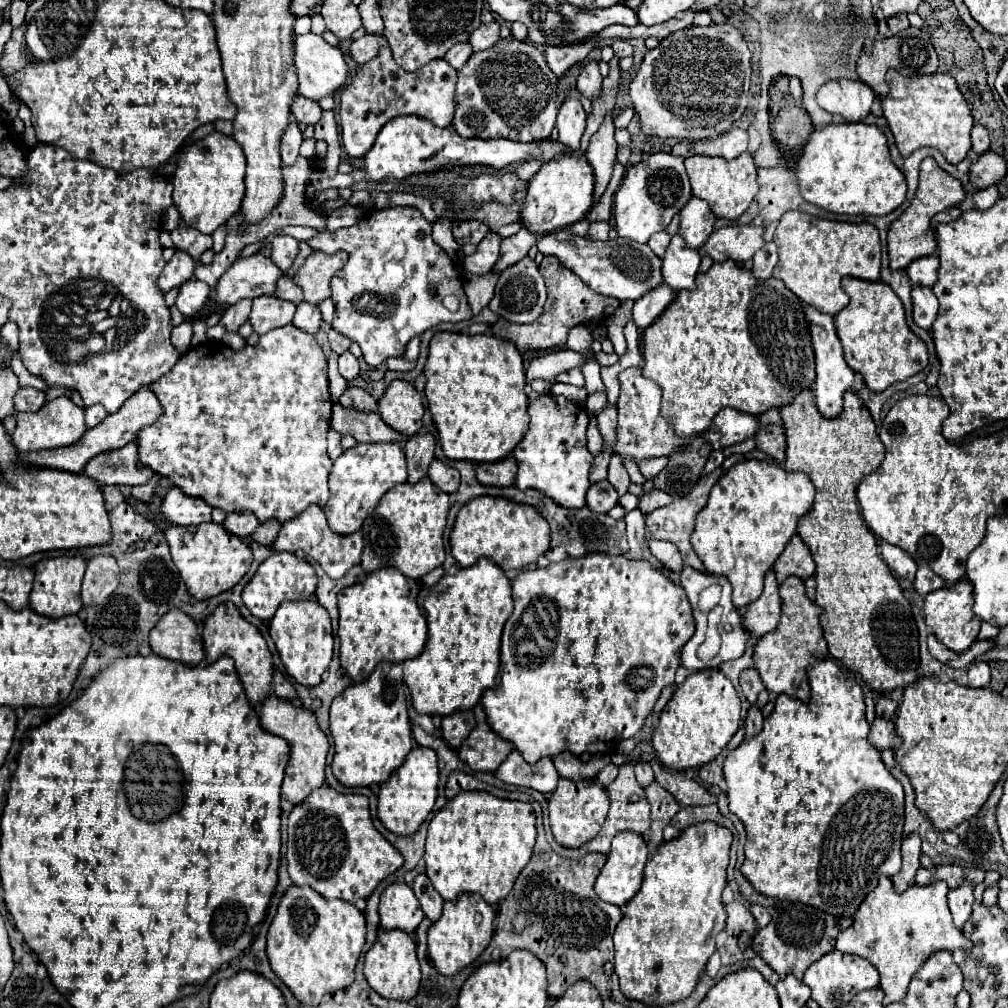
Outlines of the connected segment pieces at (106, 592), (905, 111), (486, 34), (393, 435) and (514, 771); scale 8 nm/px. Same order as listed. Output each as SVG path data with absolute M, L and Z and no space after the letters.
M96 555L88 561L82 583L82 603L100 605L118 587L118 563L114 555Z
M890 69L886 73L886 81L890 85L890 93L882 99L882 109L902 155L914 153L922 147L934 147L950 163L960 163L968 157L972 149L970 131L974 125L974 117L968 109L966 99L956 87L956 81L950 75L934 73L920 77L904 77L898 71Z
M492 21L488 25L480 25L476 31L472 31L470 45L474 51L484 51L484 49L490 49L498 39L500 39L500 23Z
M338 401L332 405L330 427L334 427L340 435L352 435L362 443L382 443L382 441L400 441L402 435L390 429L380 415L360 413L360 409L344 409Z
M512 751L506 761L498 767L496 777L504 783L532 787L544 795L550 795L558 783L558 771L554 769L552 759L540 759L538 763L530 765L518 751Z

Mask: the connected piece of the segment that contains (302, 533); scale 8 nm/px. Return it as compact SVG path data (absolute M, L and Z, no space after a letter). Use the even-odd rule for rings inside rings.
M312 505L302 515L298 515L292 521L286 521L282 525L272 547L274 547L274 551L292 551L292 553L304 551L306 555L310 555L314 561L318 561L322 565L326 575L330 575L332 579L340 579L352 567L360 565L360 557L362 557L362 551L364 551L364 539L362 539L362 531L356 531L356 533L350 533L350 535L334 533L326 523L324 509L320 505Z

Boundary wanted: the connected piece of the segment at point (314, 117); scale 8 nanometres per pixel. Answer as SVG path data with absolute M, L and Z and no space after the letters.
M298 95L292 105L292 117L294 121L304 123L304 125L316 125L322 117L322 107L318 105L318 101Z

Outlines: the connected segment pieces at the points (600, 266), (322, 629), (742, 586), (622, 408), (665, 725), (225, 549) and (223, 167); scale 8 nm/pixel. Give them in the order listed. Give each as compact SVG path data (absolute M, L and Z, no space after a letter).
M568 229L556 233L548 233L548 237L540 237L538 249L542 255L556 255L568 269L572 269L592 291L616 297L620 301L636 301L644 293L656 289L664 283L662 277L662 259L656 257L648 245L640 245L628 239L608 239L608 241L592 241L586 237L572 235Z
M318 601L282 603L270 621L270 637L276 643L276 649L280 653L280 659L288 675L294 677L296 683L312 687L322 681L320 677L332 661L334 637L332 637L332 625L330 625L328 611Z
M756 459L730 467L714 485L706 507L696 517L692 547L708 573L728 577L738 609L760 597L764 575L796 535L798 521L812 509L814 497L814 485L806 473L788 473L780 465Z
M628 367L620 373L620 399L618 399L618 439L614 451L622 457L632 457L640 461L644 457L662 457L672 453L672 449L680 449L688 445L692 439L680 439L674 435L672 427L660 415L662 392L660 387L646 379L640 367Z
M718 669L696 671L680 683L660 713L658 727L652 735L652 747L660 763L668 769L702 767L716 759L740 727L740 697L730 679Z
M200 523L194 527L168 525L164 529L164 537L170 545L172 559L190 591L196 599L210 599L222 591L232 589L248 571L252 563L252 549L240 537L232 537L222 523Z
M212 131L204 139L184 145L178 153L172 177L172 199L182 215L182 223L196 227L202 233L212 233L218 225L226 223L240 209L244 197L244 173L246 161L240 145L220 131Z

